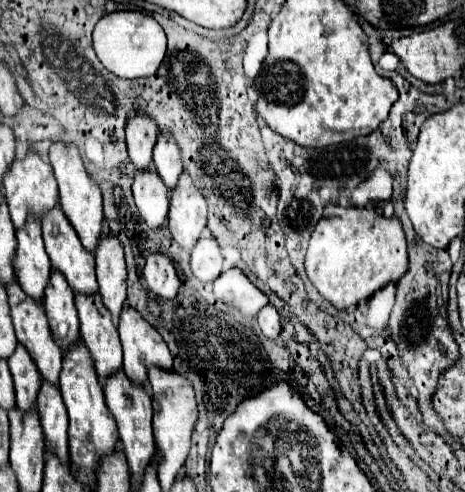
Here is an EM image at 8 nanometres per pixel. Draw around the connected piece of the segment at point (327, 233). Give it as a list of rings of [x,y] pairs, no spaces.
[[[327,204],[323,218],[317,222],[305,256],[309,280],[323,298],[335,308],[347,310],[369,298],[389,282],[397,282],[407,272],[407,242],[397,216],[387,218],[377,208],[357,208]]]

